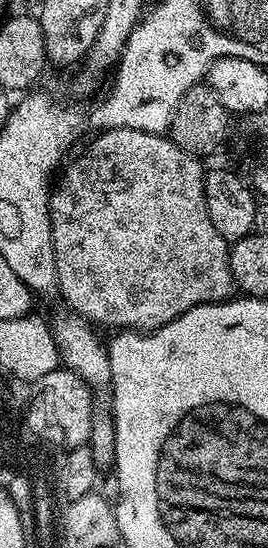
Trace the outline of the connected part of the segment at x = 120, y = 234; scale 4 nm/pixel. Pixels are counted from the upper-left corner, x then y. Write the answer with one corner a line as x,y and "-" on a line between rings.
112,127
103,130
90,143
90,148
67,169
61,172
62,180
57,180
50,196
50,232
54,246
54,260
56,261
56,277
58,278
57,294
67,308
74,314
81,316
86,323
110,329
125,329
128,331
154,331
158,327
168,325
176,317
188,313
188,309
199,307
205,303
223,303
235,294
236,284
234,274
230,268
230,247
220,233
216,233
216,225
208,217
208,209
204,201
204,167
201,167
195,156
180,149
165,134
153,135
140,129
124,129

